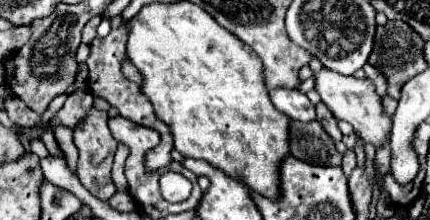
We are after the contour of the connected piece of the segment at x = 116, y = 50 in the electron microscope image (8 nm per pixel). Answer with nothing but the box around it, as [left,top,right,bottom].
[87,24,173,170]

